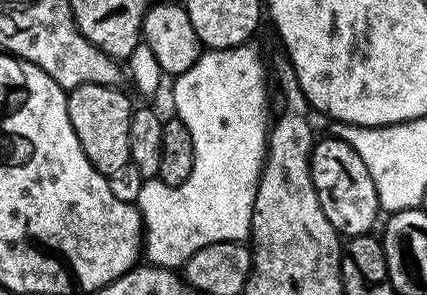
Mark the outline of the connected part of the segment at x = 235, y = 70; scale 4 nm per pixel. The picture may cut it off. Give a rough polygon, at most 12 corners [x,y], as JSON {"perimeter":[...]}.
{"perimeter":[[252,44],[175,75],[194,172],[144,184],[142,254],[183,267],[243,243],[268,153],[270,74]]}

